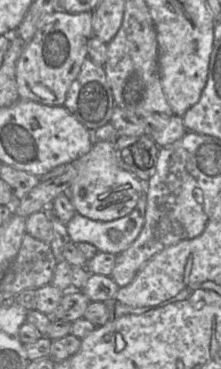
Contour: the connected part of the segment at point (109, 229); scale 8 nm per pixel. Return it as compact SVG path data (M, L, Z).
M148 183L134 209L126 216L112 221L96 221L76 213L66 223L72 242L88 242L98 251L118 255L138 237L145 222Z

